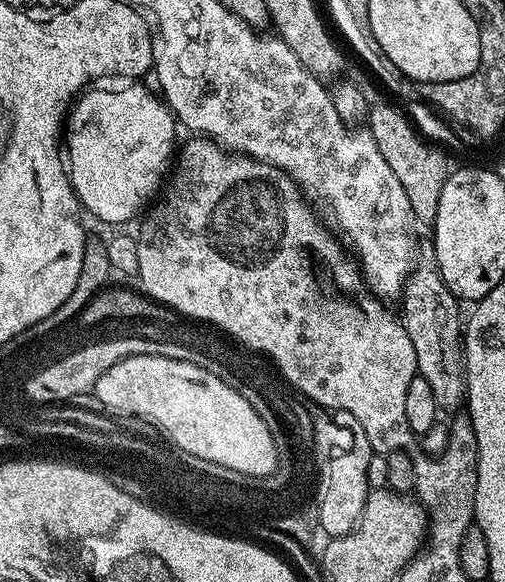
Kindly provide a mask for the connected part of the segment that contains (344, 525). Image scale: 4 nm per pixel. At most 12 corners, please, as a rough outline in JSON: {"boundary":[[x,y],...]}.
{"boundary":[[343,409],[337,427],[355,449],[323,473],[317,489],[320,530],[345,537],[367,503],[373,450],[365,430]]}

